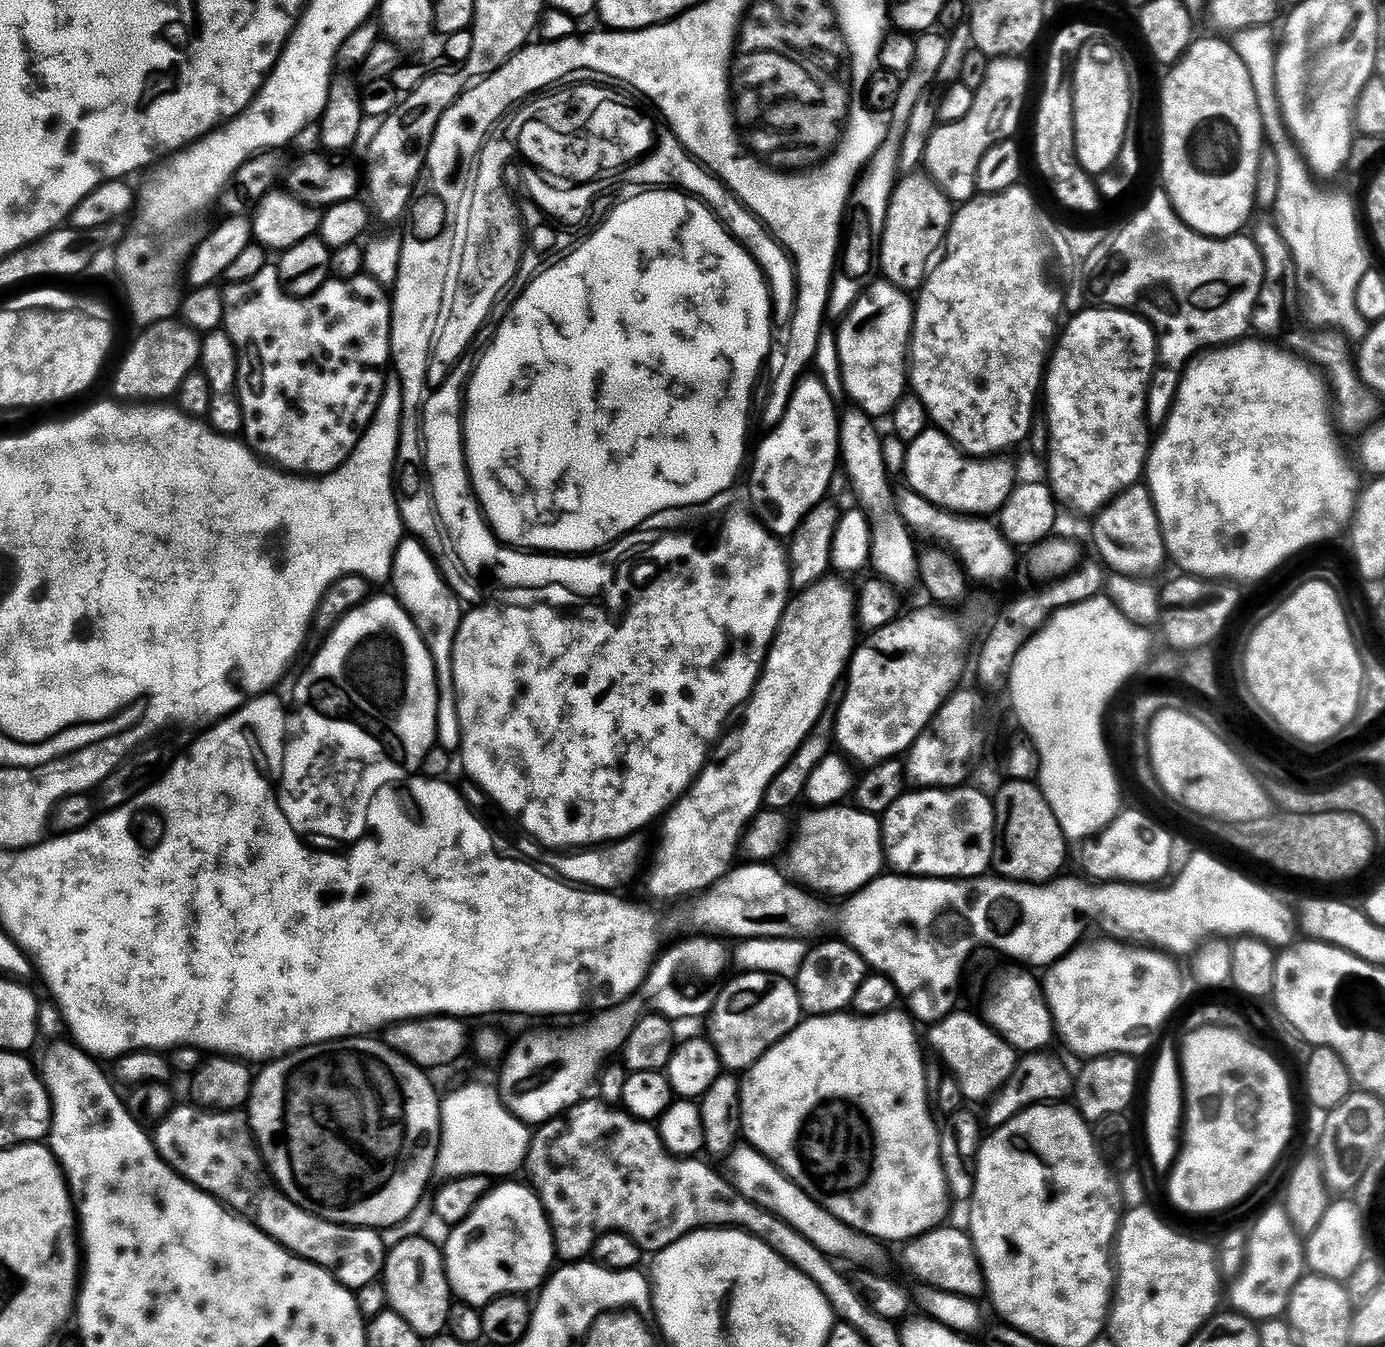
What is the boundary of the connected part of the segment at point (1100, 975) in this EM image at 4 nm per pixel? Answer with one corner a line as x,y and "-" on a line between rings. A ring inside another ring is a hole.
1100,938
1097,944
1088,943
1081,943
1067,956
1057,960
1047,969
1048,977
1043,977
1044,999
1052,1011
1055,1031
1076,1056
1095,1058
1123,1054
1143,1057
1143,1052
1155,1046
1160,1036
1159,1028
1175,1014
1184,996
1184,980
1176,965
1179,963
1171,955
1148,946
1133,946
1111,938

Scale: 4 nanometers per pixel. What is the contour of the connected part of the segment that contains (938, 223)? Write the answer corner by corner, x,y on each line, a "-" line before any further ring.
905,175
892,191
892,201
886,218
886,230
882,237
878,261
883,279
909,294
915,293
923,285
930,271
930,265
933,263
932,255
936,251
939,253
947,241
948,227
952,224
953,215
952,201
932,181
931,176

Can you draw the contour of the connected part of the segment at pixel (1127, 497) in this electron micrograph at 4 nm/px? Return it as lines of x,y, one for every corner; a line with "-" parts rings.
1143,483
1127,488
1121,496
1108,503
1091,524
1092,540
1100,551
1099,559
1109,569
1112,567
1113,573
1133,578
1148,578
1151,577
1151,572
1158,571
1166,564
1164,535
1156,513
1156,503
1152,501
1152,495

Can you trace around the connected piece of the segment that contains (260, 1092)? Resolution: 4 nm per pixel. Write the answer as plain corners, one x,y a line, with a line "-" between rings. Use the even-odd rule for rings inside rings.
349,1038
332,1040
329,1044
311,1044
309,1048
299,1048
289,1056
281,1056
280,1059
271,1061
261,1068
264,1069
255,1077
252,1097
248,1099
246,1105
248,1127
252,1129
252,1134
260,1146
260,1155
264,1158
271,1179
295,1204
335,1224
351,1224
354,1228
383,1230
395,1224
401,1224
425,1199
424,1191
427,1190
428,1183
433,1183
436,1171
436,1155
440,1149
440,1109
442,1107
441,1093
436,1093
436,1088
428,1077
431,1075
425,1069
409,1062
402,1054
389,1048
380,1038

